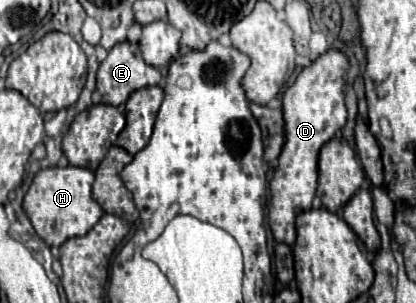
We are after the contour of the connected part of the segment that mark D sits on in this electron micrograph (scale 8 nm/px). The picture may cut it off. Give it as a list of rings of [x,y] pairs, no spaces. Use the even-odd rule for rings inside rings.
[[[330,49],[320,55],[312,65],[304,67],[296,83],[282,94],[284,111],[284,147],[278,157],[278,169],[270,183],[272,205],[268,211],[268,223],[278,243],[292,245],[296,241],[294,221],[296,215],[312,205],[318,181],[318,151],[334,137],[334,133],[346,123],[344,107],[344,69],[348,59],[344,53]]]

